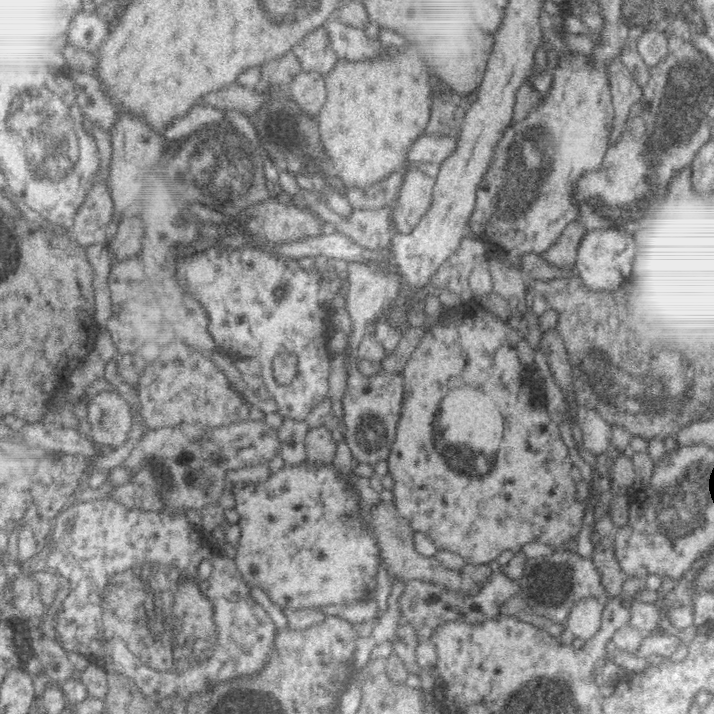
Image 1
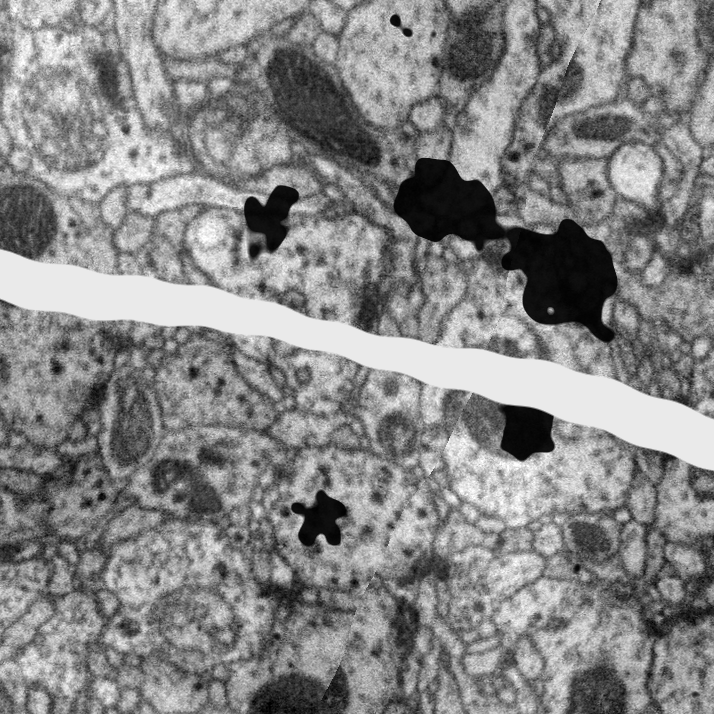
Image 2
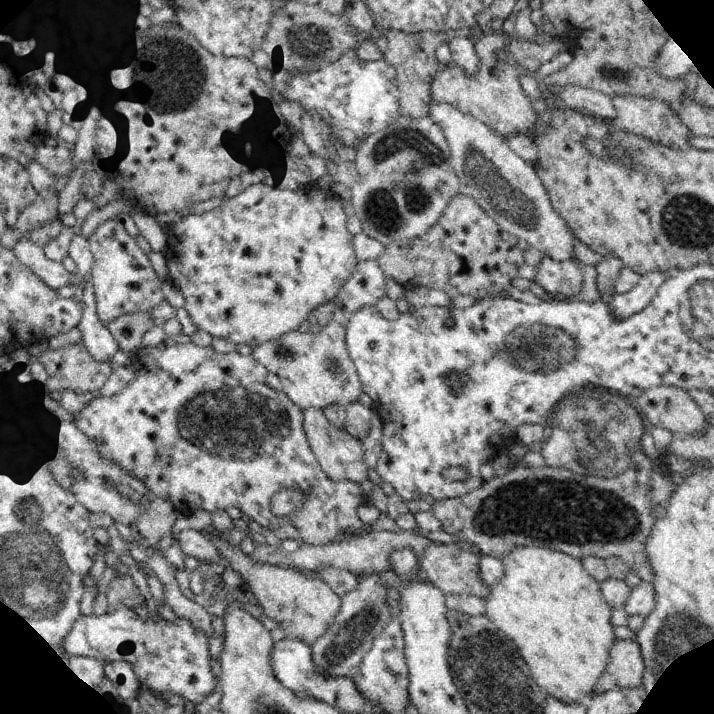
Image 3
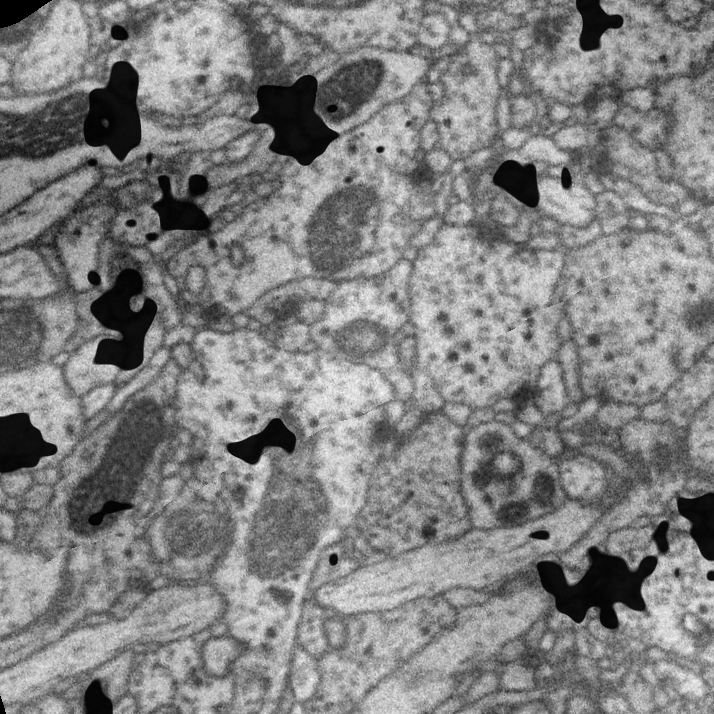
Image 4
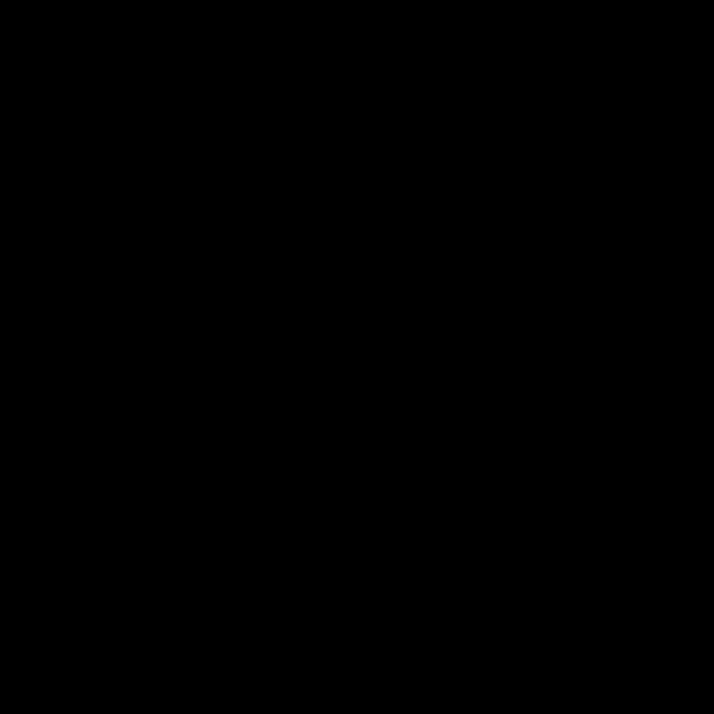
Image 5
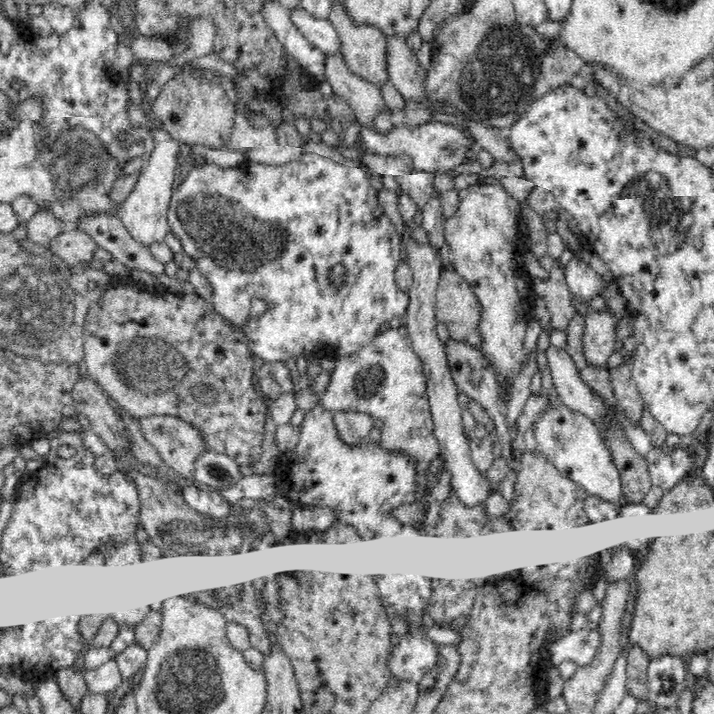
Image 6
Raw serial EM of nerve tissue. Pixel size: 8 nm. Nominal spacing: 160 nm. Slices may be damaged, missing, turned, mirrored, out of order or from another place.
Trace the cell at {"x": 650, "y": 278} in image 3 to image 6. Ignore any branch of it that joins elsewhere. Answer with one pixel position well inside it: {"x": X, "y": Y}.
{"x": 0, "y": 217}

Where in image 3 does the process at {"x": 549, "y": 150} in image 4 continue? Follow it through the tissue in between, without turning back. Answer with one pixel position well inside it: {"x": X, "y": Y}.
{"x": 53, "y": 275}

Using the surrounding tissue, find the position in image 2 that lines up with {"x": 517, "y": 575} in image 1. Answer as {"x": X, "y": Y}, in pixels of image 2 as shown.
{"x": 563, "y": 538}

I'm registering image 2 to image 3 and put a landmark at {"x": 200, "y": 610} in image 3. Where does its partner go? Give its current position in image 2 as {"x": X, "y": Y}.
{"x": 655, "y": 251}

